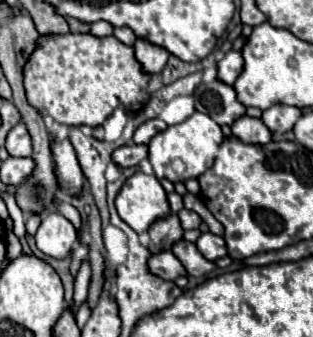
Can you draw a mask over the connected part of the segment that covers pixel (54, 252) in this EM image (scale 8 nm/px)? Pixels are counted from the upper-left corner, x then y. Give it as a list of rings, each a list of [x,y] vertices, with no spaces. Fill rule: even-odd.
[[[50,213],[42,219],[34,237],[42,253],[56,259],[64,259],[76,243],[76,227],[64,215]]]

